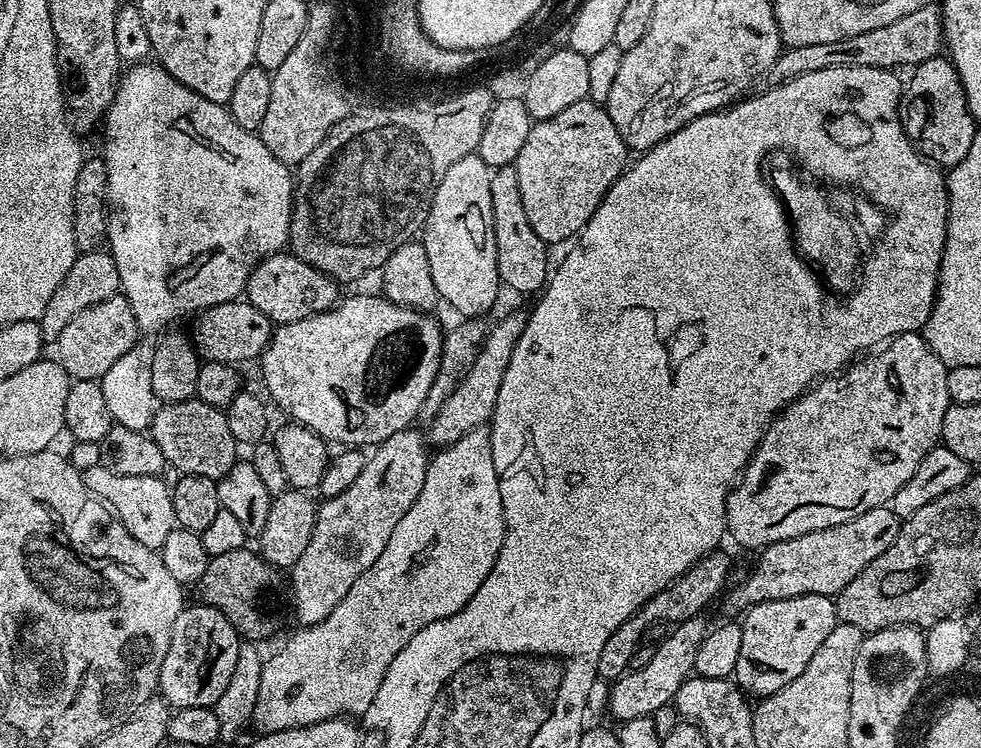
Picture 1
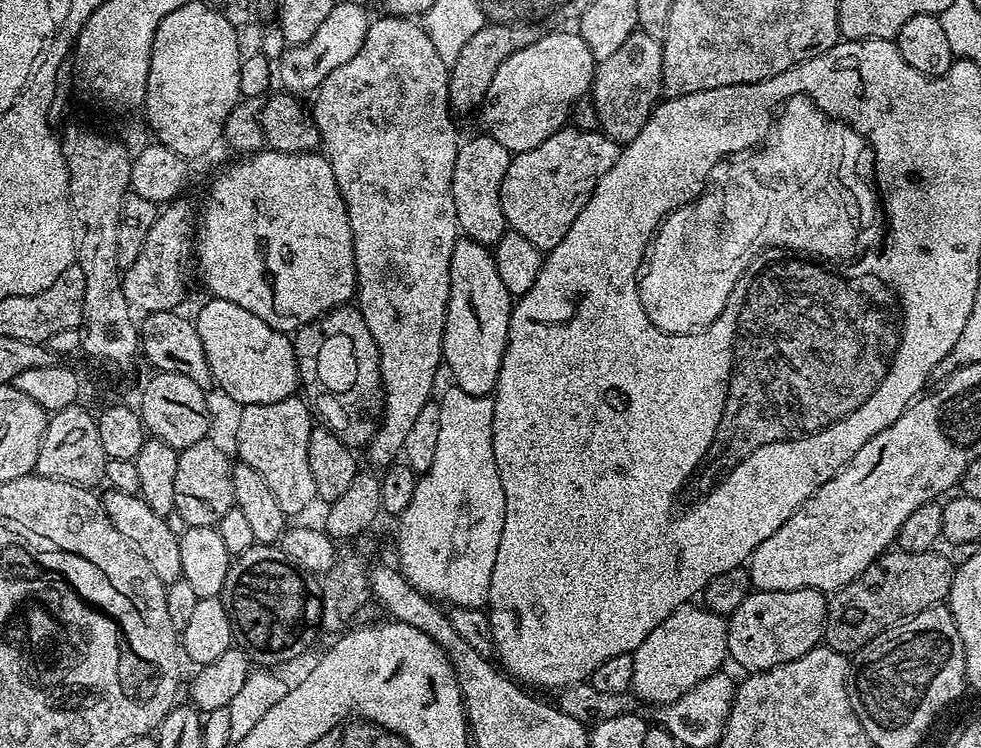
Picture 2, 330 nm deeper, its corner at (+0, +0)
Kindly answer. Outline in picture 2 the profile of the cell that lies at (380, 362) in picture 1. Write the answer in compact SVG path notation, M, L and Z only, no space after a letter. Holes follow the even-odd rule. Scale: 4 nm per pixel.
M208 298L205 301L205 304L200 308L200 313L194 316L194 323L198 330L198 338L202 338L202 350L206 350L206 360L210 362L210 370L212 371L215 387L217 389L220 387L230 399L237 400L237 405L240 406L282 402L286 398L297 395L298 385L300 384L300 370L296 366L296 350L293 341L285 333L274 330L269 324L262 322L262 318L258 318L258 314L250 314L250 310L242 310L242 306L234 306L234 302L226 302L215 298Z

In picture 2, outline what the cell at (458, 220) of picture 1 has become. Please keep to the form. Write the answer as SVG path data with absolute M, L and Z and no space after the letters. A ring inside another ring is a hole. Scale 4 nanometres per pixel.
M467 238L457 239L454 254L450 254L450 298L444 327L443 359L446 368L448 364L453 378L456 379L453 380L455 387L475 396L488 396L495 389L504 351L508 345L508 327L513 303L514 298L508 293L506 286L502 286L493 249L487 244L479 244Z

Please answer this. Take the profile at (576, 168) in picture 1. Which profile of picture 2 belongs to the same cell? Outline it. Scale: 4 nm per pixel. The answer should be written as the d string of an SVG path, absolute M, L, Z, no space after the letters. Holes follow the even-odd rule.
M565 126L534 146L534 150L515 153L506 178L502 178L500 197L505 225L522 234L522 238L530 238L542 250L558 246L566 238L566 230L574 226L574 218L586 206L602 174L618 162L620 149L621 145L599 130L587 132Z

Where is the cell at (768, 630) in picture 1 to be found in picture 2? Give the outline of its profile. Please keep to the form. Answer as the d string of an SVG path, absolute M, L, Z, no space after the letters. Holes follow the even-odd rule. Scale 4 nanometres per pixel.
M813 588L802 590L778 590L777 592L748 593L746 602L738 606L728 621L728 654L731 663L741 664L745 673L765 672L774 666L782 666L786 662L794 662L794 658L802 658L811 648L817 647L824 638L824 624L828 621L828 600L825 593Z

